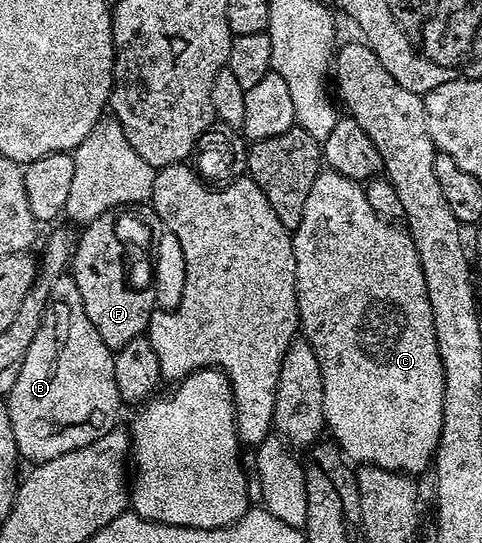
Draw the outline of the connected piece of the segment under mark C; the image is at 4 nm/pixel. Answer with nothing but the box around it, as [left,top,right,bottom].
[291,169,444,477]

